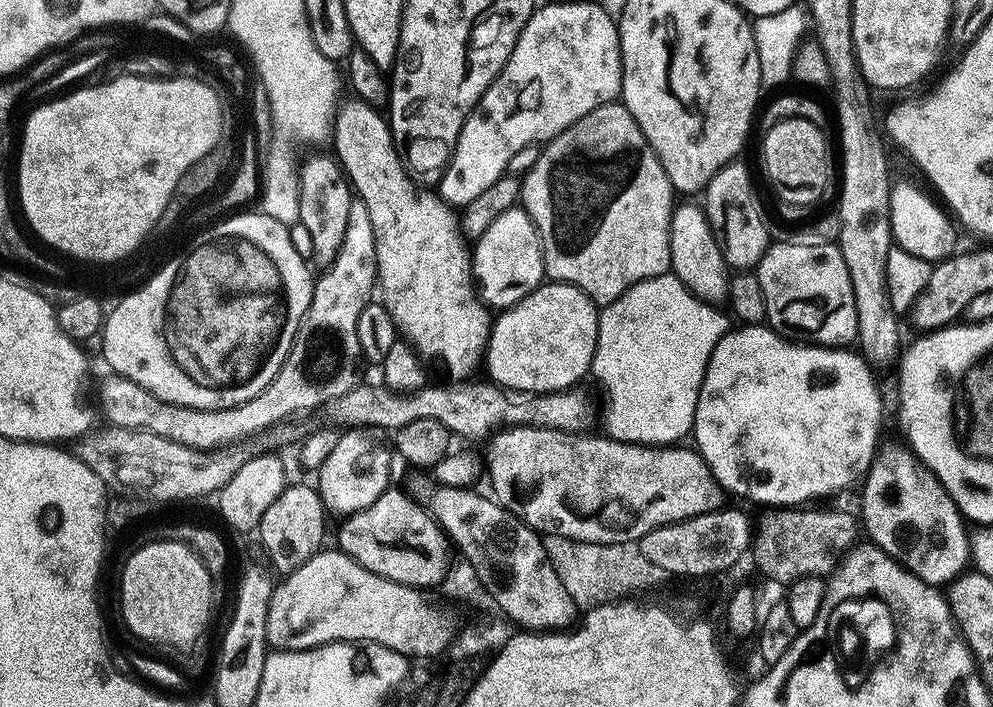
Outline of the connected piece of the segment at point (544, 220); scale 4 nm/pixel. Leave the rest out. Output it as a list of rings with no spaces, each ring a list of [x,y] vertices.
[[[600,102],[587,109],[583,114],[577,115],[568,127],[561,129],[556,136],[547,141],[540,149],[540,156],[534,162],[531,169],[522,176],[520,185],[519,203],[534,223],[536,233],[540,235],[540,247],[544,250],[544,263],[549,277],[571,282],[583,288],[585,292],[595,293],[595,288],[608,284],[611,280],[617,280],[621,289],[628,288],[638,280],[646,280],[654,276],[667,273],[672,266],[670,258],[670,222],[672,221],[672,200],[674,185],[668,179],[662,162],[656,156],[656,151],[650,146],[650,142],[642,134],[638,122],[630,114],[630,110],[622,102]]]

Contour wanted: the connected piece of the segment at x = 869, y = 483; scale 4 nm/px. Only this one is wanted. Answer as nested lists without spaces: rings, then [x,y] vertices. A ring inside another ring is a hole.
[[[888,444],[872,457],[864,484],[864,524],[873,543],[899,560],[909,572],[933,586],[954,580],[970,560],[965,517],[942,482],[911,447]]]

